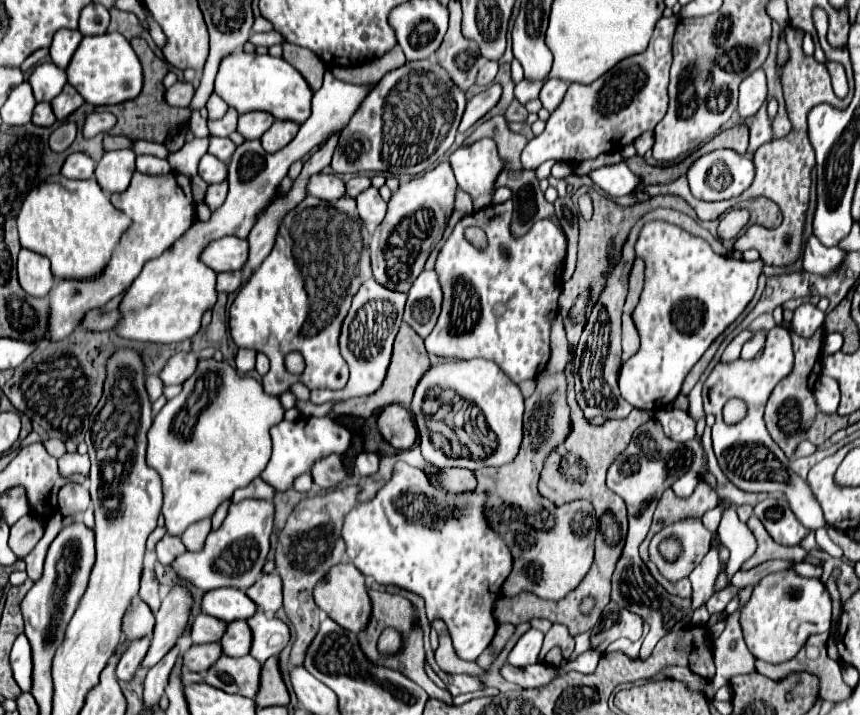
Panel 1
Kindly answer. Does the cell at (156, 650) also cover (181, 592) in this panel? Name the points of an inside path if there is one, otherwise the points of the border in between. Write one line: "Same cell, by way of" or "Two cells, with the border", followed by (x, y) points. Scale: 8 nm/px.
Same cell, by way of (167, 621)

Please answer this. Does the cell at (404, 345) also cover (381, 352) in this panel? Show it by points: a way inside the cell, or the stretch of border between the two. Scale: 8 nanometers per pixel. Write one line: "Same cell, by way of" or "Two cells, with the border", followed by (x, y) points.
Two cells, with the border (336, 402), (346, 401), (355, 397), (371, 396), (371, 393), (375, 393), (381, 387), (383, 381), (386, 380), (395, 337), (399, 332), (402, 322)

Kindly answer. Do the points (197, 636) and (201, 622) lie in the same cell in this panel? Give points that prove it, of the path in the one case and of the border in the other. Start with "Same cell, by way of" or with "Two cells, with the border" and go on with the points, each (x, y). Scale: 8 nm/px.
Same cell, by way of (197, 629)

